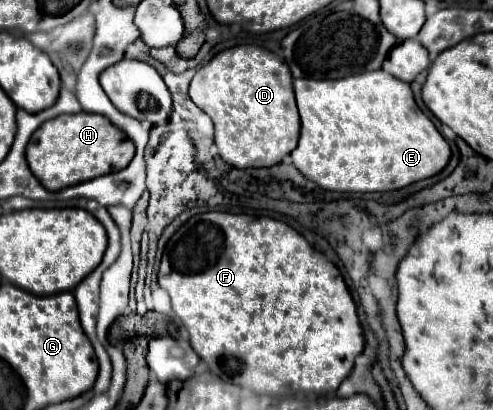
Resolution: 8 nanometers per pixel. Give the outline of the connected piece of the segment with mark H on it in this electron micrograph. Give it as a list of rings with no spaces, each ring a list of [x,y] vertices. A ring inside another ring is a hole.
[[[82,111],[76,115],[58,115],[36,129],[26,147],[26,161],[48,191],[60,191],[70,185],[106,175],[108,171],[120,171],[128,165],[130,149],[134,149],[134,143],[104,115]],[[124,149],[126,155],[122,153]]]

